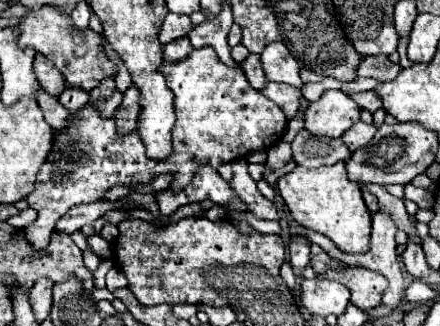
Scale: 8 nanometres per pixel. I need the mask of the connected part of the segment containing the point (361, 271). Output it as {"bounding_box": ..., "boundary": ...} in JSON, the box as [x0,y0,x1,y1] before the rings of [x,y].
{"bounding_box":[321,266,387,310],"boundary":[[[359,266],[331,268],[325,274],[321,274],[321,278],[347,286],[351,292],[351,302],[363,310],[379,306],[381,296],[387,288],[387,280],[383,278],[383,274]]]}

